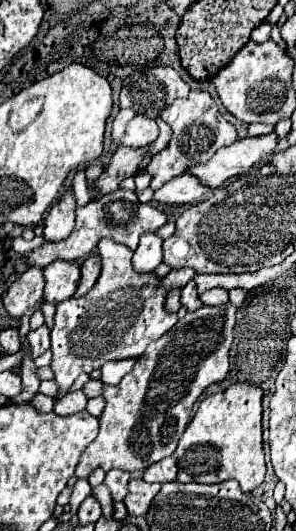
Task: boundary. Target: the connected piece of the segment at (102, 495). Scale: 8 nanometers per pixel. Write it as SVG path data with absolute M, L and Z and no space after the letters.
M101 483L99 487L93 487L93 497L101 503L103 515L113 515L113 507L111 507L113 497L111 497L111 493L109 493L109 489L107 489L105 483Z

